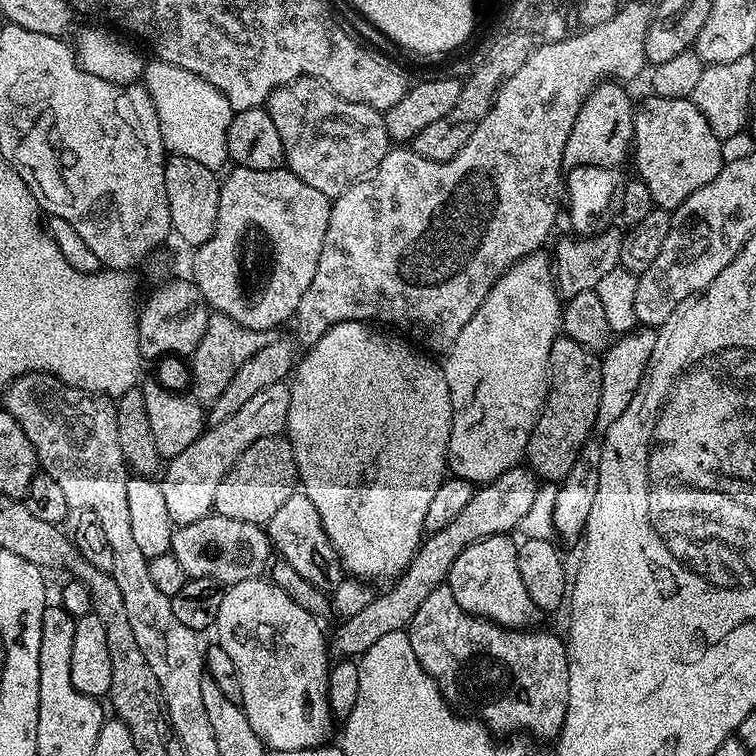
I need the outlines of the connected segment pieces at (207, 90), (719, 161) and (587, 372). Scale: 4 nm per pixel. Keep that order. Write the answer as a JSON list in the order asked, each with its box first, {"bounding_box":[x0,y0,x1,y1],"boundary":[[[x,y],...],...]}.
[{"bounding_box":[144,58,234,171],"boundary":[[[159,58],[153,59],[145,65],[144,86],[148,89],[155,112],[158,114],[160,133],[165,149],[173,155],[193,158],[212,171],[219,171],[220,166],[227,163],[228,146],[226,134],[232,121],[234,110],[223,93],[213,86],[203,76],[198,76],[184,67],[174,66]]]},{"bounding_box":[634,98,726,210],"boundary":[[[651,98],[644,104],[644,109],[634,116],[634,158],[636,154],[635,175],[650,190],[655,207],[674,210],[694,190],[706,186],[706,182],[714,182],[726,163],[726,155],[720,149],[722,140],[711,129],[706,114],[690,98]]]},{"bounding_box":[524,334,602,482],"boundary":[[[563,334],[557,336],[548,359],[548,394],[544,397],[544,406],[540,410],[540,415],[536,417],[536,423],[532,425],[524,447],[527,467],[531,468],[541,481],[559,482],[567,478],[584,445],[589,443],[591,436],[588,435],[596,428],[598,402],[602,394],[600,361],[601,357],[597,353],[578,346],[578,342],[574,342],[570,337]]]}]

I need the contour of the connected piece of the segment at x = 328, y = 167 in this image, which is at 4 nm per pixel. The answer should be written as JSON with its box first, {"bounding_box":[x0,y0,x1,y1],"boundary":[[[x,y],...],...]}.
{"bounding_box":[266,76,390,198],"boundary":[[[300,76],[289,84],[280,84],[268,96],[266,107],[270,118],[274,118],[278,135],[282,137],[288,171],[302,178],[306,186],[314,186],[314,190],[326,194],[329,198],[341,196],[350,185],[371,176],[390,150],[383,111],[366,106],[362,102],[350,102],[342,98],[317,76]]]}

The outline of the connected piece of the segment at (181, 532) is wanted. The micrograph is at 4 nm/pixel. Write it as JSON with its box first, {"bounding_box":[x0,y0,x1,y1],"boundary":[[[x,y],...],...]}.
{"bounding_box":[171,514,274,586],"boundary":[[[209,514],[173,531],[171,554],[178,558],[189,578],[212,579],[220,586],[231,586],[263,577],[268,559],[272,554],[274,556],[274,547],[271,537],[261,525]]]}

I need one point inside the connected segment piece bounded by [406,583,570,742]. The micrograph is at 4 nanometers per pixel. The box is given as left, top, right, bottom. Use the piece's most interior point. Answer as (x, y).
(517, 681)

